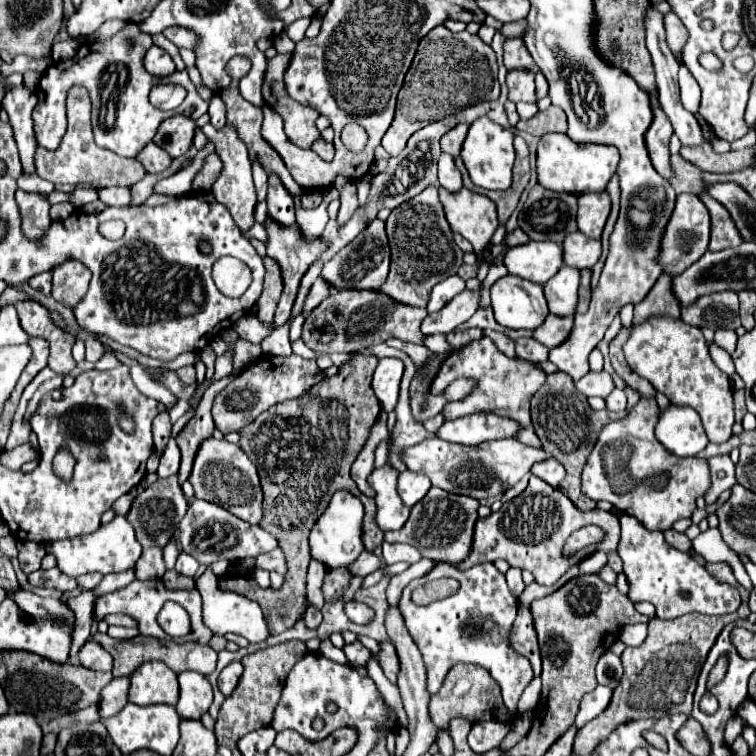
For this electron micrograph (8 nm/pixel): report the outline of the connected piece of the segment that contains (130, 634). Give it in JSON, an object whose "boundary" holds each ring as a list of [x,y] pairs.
{"boundary":[[[110,626],[108,628],[108,634],[116,640],[130,640],[139,634],[137,628],[122,627],[122,626]]]}

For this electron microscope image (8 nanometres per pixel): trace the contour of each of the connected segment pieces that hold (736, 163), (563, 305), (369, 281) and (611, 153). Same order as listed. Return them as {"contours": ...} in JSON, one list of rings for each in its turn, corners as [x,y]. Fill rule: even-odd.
{"contours":[[[[704,140],[702,144],[692,146],[692,148],[682,146],[680,154],[688,162],[696,164],[698,168],[702,168],[706,172],[716,172],[716,174],[734,172],[738,168],[746,168],[746,164],[750,164],[750,160],[752,160],[752,150],[750,148],[746,148],[746,150],[732,150],[728,154],[716,154],[708,140]]],[[[562,266],[544,284],[544,296],[552,314],[558,316],[574,314],[578,302],[578,284],[580,284],[580,272],[570,266]]],[[[376,218],[364,232],[356,236],[346,248],[342,248],[330,262],[324,264],[320,278],[324,278],[334,290],[378,290],[388,276],[390,266],[390,246],[386,236],[386,226]]],[[[548,134],[538,142],[536,152],[536,174],[538,184],[552,192],[568,192],[574,196],[586,192],[602,192],[608,180],[614,176],[618,166],[618,150],[614,146],[598,146],[598,144],[576,144],[566,134]]]]}

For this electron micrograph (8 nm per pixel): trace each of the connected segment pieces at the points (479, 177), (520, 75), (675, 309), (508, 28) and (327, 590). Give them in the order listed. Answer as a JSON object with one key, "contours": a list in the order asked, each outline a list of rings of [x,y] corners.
{"contours":[[[[478,118],[470,124],[468,136],[462,144],[460,158],[472,178],[472,182],[486,190],[506,190],[512,184],[512,164],[514,164],[514,134],[490,118]]],[[[508,70],[508,98],[512,102],[536,102],[534,94],[534,72],[530,70]]],[[[662,274],[654,284],[652,292],[634,306],[634,324],[646,320],[648,316],[668,314],[672,318],[680,318],[680,302],[672,292],[672,274]]],[[[526,18],[524,20],[518,20],[518,22],[506,22],[500,32],[504,36],[522,36],[524,30],[526,30]]],[[[336,568],[326,572],[324,578],[324,598],[328,602],[334,602],[336,598],[340,598],[340,594],[344,592],[344,588],[348,586],[348,578],[352,578],[352,574],[346,568]]]]}

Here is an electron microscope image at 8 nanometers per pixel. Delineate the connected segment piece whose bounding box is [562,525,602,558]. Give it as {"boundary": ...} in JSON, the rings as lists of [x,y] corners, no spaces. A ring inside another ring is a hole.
{"boundary":[[[588,525],[580,528],[578,532],[574,532],[574,534],[566,540],[564,550],[562,550],[562,552],[566,554],[566,558],[574,556],[578,550],[582,550],[582,548],[586,548],[586,546],[590,546],[590,544],[602,542],[601,530],[602,529],[596,525]]]}

